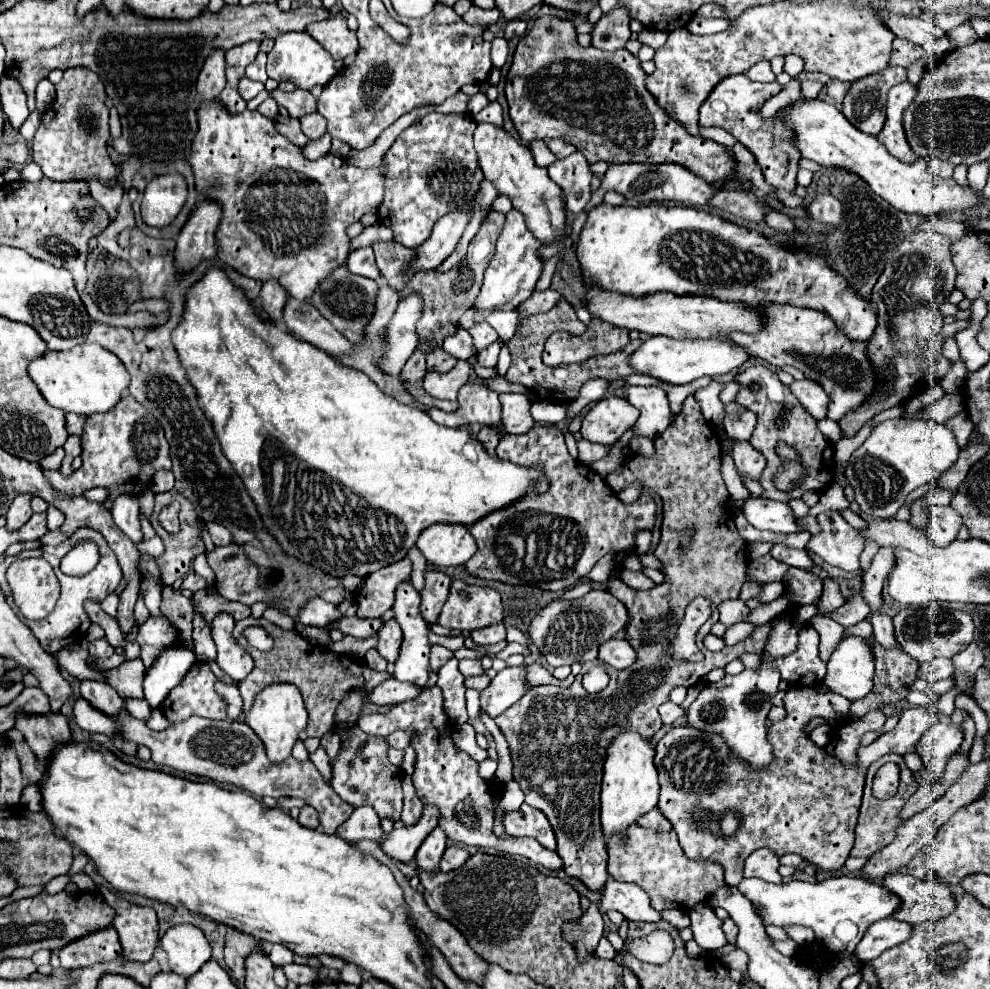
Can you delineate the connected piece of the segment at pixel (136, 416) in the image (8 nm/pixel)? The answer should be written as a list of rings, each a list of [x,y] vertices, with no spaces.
[[[124,396],[110,412],[94,414],[86,418],[84,432],[82,432],[82,446],[100,446],[100,456],[84,456],[84,464],[70,476],[62,476],[60,472],[44,470],[46,478],[58,492],[64,494],[82,494],[90,488],[106,486],[110,490],[110,498],[106,506],[110,508],[114,496],[118,492],[134,492],[138,494],[156,470],[170,470],[170,446],[164,436],[164,428],[154,416],[134,400],[134,396]]]

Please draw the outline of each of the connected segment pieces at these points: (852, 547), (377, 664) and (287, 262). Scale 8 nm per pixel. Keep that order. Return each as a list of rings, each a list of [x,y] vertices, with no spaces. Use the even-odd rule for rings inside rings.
[[[824,512],[818,516],[822,532],[810,538],[808,546],[828,564],[846,572],[858,572],[858,558],[864,550],[862,536],[842,518],[840,512]]]
[[[372,648],[365,654],[365,661],[367,665],[375,671],[386,671],[387,662],[377,652],[376,649]]]
[[[218,100],[202,104],[198,110],[198,122],[200,130],[192,142],[190,166],[200,196],[222,208],[222,220],[216,232],[220,262],[254,280],[276,280],[288,294],[308,302],[318,280],[346,262],[350,248],[346,228],[382,204],[382,168],[362,170],[332,154],[310,162],[302,156],[298,146],[278,134],[270,118],[250,110],[240,112],[240,116],[230,116]]]

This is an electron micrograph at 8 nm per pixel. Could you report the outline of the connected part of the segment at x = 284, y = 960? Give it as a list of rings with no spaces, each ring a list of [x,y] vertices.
[[[274,944],[272,948],[270,948],[270,960],[276,964],[276,966],[282,966],[282,964],[290,964],[292,960],[294,960],[294,954],[290,952],[290,950],[286,950],[286,948],[282,948],[280,944]]]

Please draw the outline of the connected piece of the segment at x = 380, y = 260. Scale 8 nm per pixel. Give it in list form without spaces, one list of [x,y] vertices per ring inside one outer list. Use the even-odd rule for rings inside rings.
[[[374,242],[372,244],[374,256],[376,256],[376,264],[382,272],[382,276],[388,280],[388,284],[394,290],[402,290],[406,286],[408,280],[402,280],[402,276],[398,276],[398,270],[402,272],[402,264],[406,264],[406,256],[410,256],[410,248],[402,248],[398,242]]]

